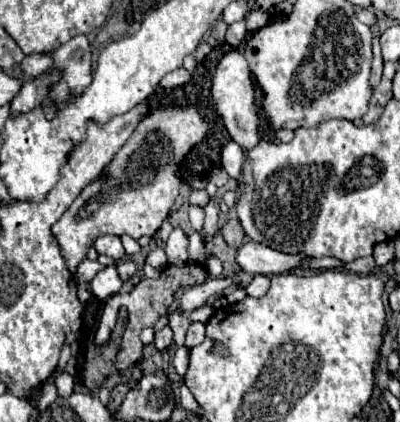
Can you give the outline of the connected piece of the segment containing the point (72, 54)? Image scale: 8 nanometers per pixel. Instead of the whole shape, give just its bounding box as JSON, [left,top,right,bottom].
[46,35,92,101]

